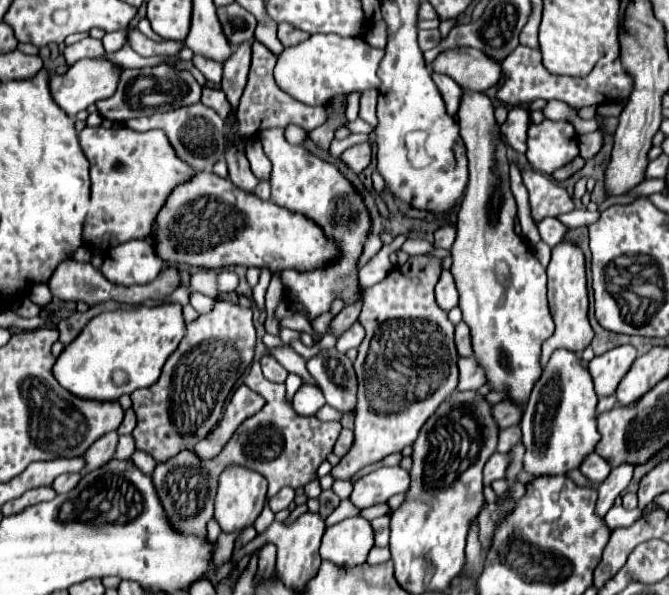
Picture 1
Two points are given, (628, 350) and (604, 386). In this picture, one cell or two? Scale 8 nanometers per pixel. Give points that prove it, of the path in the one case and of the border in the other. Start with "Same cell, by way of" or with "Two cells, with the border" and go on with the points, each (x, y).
Same cell, by way of (617, 373)

